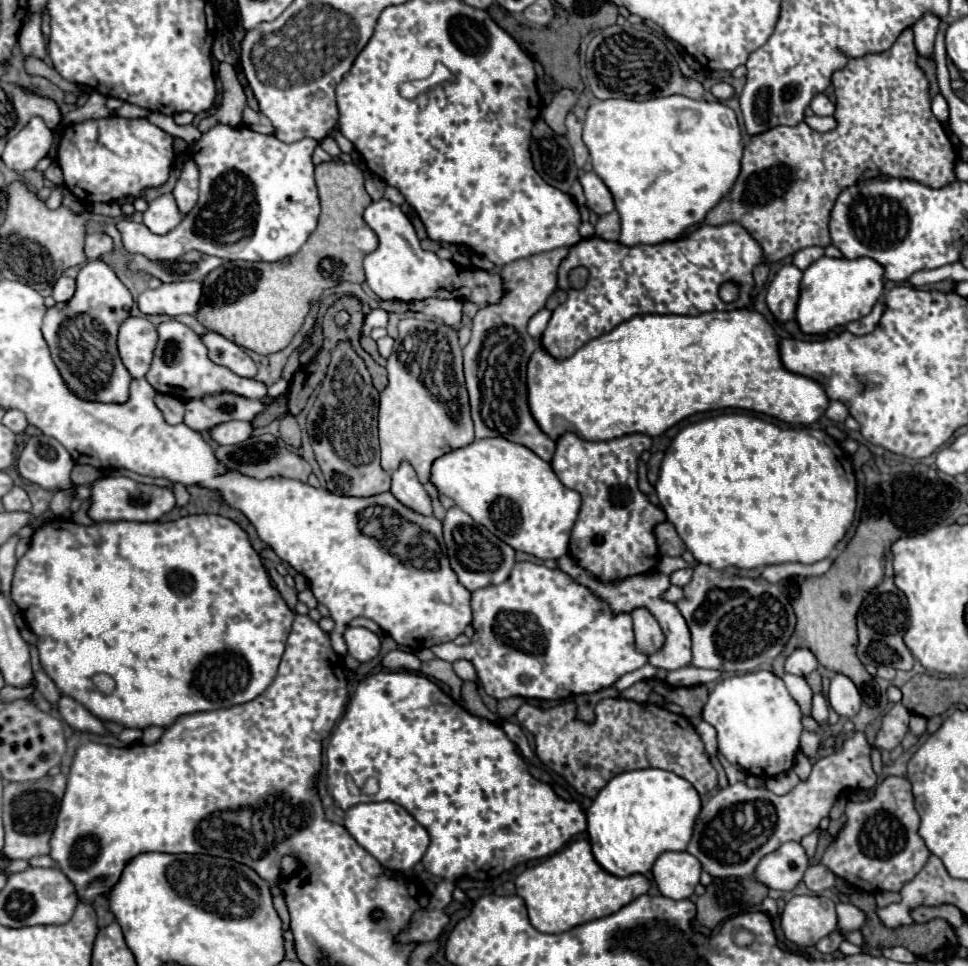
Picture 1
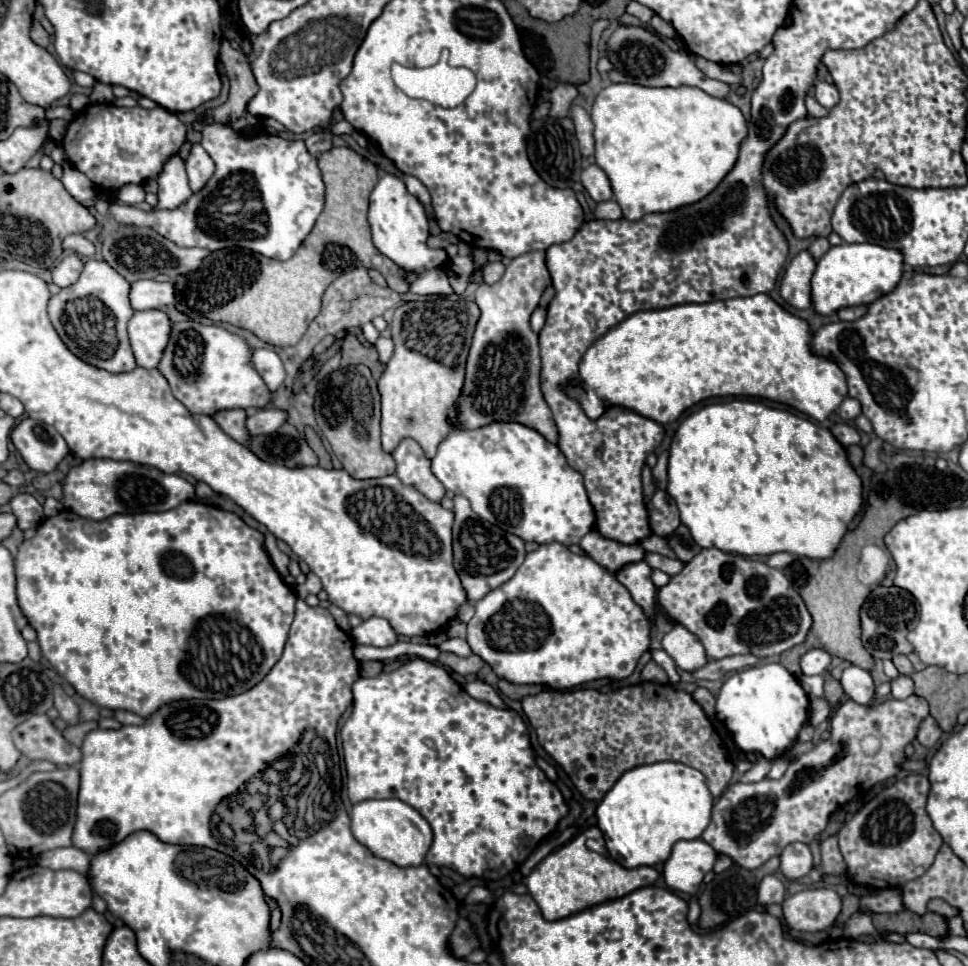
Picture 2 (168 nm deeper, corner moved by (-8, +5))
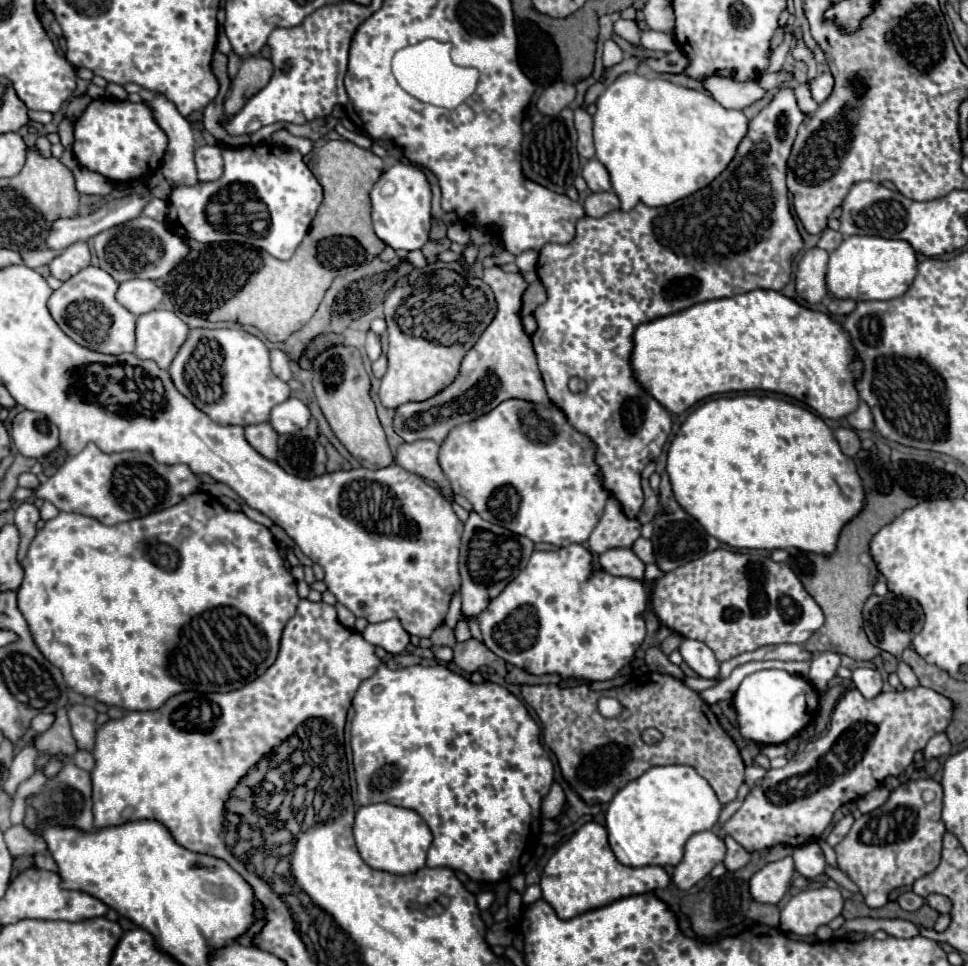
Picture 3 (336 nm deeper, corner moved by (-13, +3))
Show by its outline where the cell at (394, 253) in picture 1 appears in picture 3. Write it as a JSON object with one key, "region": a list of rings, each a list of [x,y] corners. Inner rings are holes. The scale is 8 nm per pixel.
{"region":[[[396,163],[390,167],[372,187],[372,221],[374,233],[390,245],[394,251],[416,251],[422,249],[424,243],[430,239],[430,185],[422,169],[410,163]]]}

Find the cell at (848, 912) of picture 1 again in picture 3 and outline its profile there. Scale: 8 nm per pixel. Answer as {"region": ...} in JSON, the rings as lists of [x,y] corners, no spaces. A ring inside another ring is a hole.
{"region":[[[906,891],[906,893],[898,895],[896,901],[898,901],[898,905],[900,905],[904,911],[916,911],[916,909],[920,909],[922,903],[924,903],[924,899],[918,897],[914,891]]]}

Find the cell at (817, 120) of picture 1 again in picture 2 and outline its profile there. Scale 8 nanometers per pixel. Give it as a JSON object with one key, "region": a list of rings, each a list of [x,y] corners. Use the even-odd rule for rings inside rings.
{"region":[[[807,95],[807,97],[805,97],[805,107],[807,107],[807,115],[809,115],[809,117],[825,117],[825,115],[827,115],[827,109],[821,107],[821,105],[813,99],[813,95]]]}

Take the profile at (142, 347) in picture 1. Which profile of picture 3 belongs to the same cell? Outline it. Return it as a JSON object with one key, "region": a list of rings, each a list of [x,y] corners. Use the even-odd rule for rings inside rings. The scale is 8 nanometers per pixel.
{"region":[[[150,311],[136,321],[136,357],[152,359],[168,369],[180,345],[188,337],[188,325],[172,311]]]}

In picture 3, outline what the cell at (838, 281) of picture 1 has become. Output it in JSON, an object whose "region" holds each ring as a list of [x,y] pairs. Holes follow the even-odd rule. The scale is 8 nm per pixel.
{"region":[[[846,237],[836,251],[830,253],[826,287],[836,299],[854,299],[854,301],[884,301],[896,299],[908,291],[916,277],[916,253],[906,241],[888,241],[882,237]]]}

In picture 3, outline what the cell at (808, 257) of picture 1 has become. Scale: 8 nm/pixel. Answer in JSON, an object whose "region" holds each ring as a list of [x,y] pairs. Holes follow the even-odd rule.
{"region":[[[826,229],[826,231],[822,233],[820,241],[818,241],[818,247],[820,247],[820,249],[824,249],[824,251],[828,251],[828,253],[832,253],[840,243],[842,243],[842,235],[840,235],[838,231]]]}

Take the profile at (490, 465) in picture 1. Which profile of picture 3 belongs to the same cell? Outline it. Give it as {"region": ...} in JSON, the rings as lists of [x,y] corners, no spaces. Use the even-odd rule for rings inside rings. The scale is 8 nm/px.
{"region":[[[504,401],[492,413],[486,413],[468,425],[454,427],[440,445],[438,461],[452,491],[464,495],[484,521],[524,535],[534,543],[566,547],[584,543],[590,537],[608,501],[608,491],[598,477],[594,453],[592,441],[574,431],[556,405],[542,407],[528,401]]]}

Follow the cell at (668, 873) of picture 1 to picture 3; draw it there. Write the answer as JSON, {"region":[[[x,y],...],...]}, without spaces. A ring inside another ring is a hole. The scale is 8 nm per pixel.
{"region":[[[702,831],[688,839],[682,861],[674,867],[672,883],[686,891],[704,879],[726,855],[726,845],[714,831]]]}

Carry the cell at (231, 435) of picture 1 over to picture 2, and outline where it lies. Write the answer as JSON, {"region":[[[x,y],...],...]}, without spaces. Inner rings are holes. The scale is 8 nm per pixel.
{"region":[[[261,409],[253,417],[247,419],[247,429],[251,435],[263,435],[277,431],[285,421],[289,419],[289,413],[285,409]]]}

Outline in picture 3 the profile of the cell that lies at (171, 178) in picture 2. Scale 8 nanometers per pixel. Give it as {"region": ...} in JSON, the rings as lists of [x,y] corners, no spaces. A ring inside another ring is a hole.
{"region":[[[146,89],[140,91],[140,97],[144,99],[144,103],[154,111],[154,117],[158,121],[158,125],[162,127],[162,131],[168,135],[168,151],[162,159],[162,167],[160,171],[164,173],[164,177],[174,185],[174,187],[194,187],[198,183],[196,177],[196,165],[194,165],[194,133],[190,123],[176,111],[176,107],[162,95],[154,95]]]}

